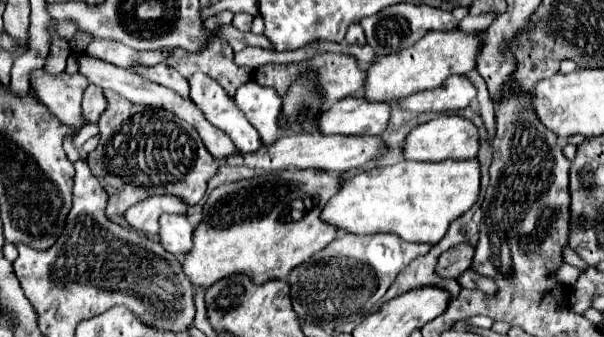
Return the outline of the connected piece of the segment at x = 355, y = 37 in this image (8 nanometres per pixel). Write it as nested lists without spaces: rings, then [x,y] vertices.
[[[358,23],[352,25],[352,27],[348,27],[344,39],[346,39],[348,45],[364,45],[364,43],[366,43],[366,39],[364,39],[364,31],[362,31],[362,27],[360,27]]]

